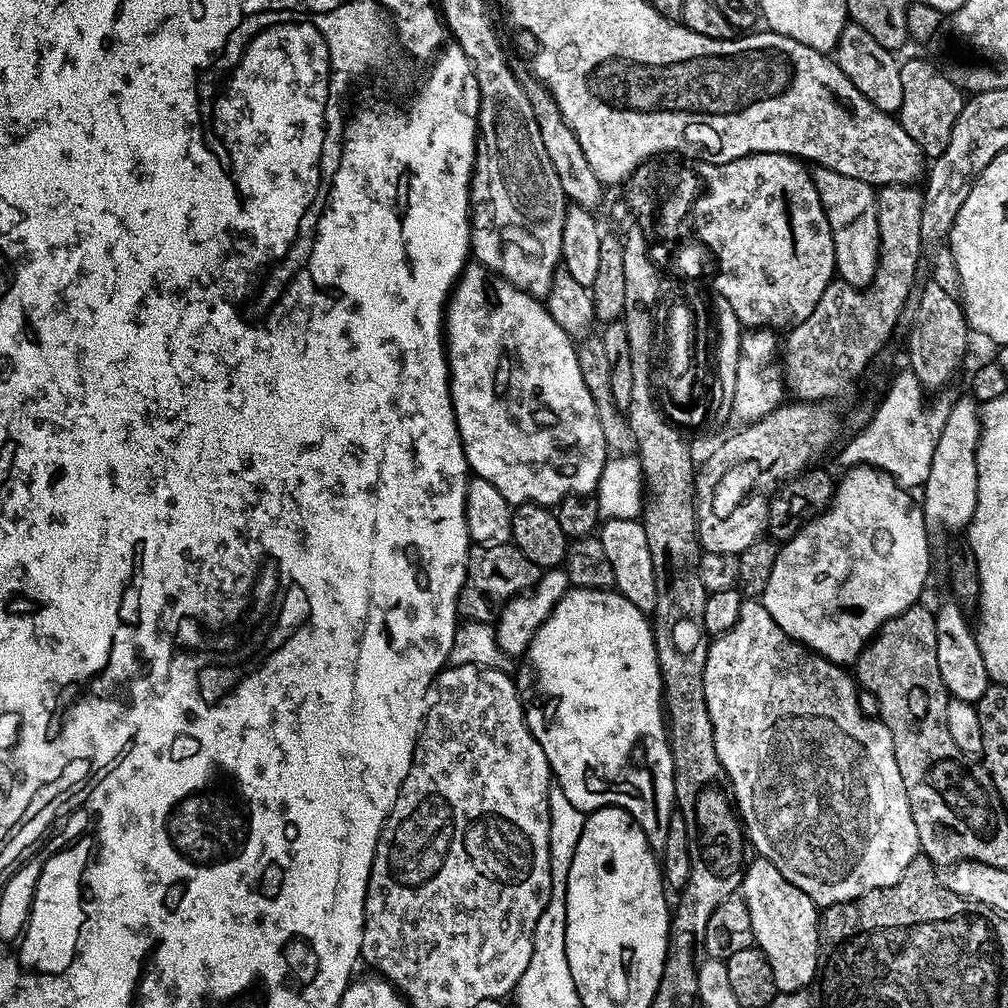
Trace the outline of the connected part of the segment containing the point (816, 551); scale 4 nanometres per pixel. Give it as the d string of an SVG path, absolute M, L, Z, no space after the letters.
M871 466L849 468L843 475L844 477L839 477L836 495L832 497L827 510L822 515L815 516L809 524L804 525L797 536L783 541L779 545L774 571L770 574L770 582L766 582L762 602L766 606L766 610L770 610L770 618L774 618L774 622L778 622L778 626L782 626L782 630L786 630L786 634L793 640L799 640L805 648L811 648L813 652L826 657L833 664L848 666L860 657L860 651L866 647L868 641L876 635L876 631L887 620L894 618L899 612L921 599L920 591L923 590L924 583L928 580L928 567L931 566L932 560L928 557L930 537L924 525L924 509L917 501L916 504L912 501L913 493L909 489L900 487L891 476L885 472L879 472L877 468Z

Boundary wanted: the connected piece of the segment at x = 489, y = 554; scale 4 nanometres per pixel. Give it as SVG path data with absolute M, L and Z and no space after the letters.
M513 543L502 546L478 544L469 547L464 585L460 591L460 597L456 599L457 613L465 621L476 620L484 624L495 621L497 610L503 608L516 596L535 588L541 575L542 569L537 564L532 564L530 558L526 558L526 554L522 554L522 550L518 550Z

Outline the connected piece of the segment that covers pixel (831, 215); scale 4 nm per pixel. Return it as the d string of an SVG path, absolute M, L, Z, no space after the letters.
M817 167L812 172L812 181L820 195L822 210L830 222L830 234L834 238L836 276L843 283L865 289L876 276L880 257L878 234L877 189L871 184L838 174L829 168Z

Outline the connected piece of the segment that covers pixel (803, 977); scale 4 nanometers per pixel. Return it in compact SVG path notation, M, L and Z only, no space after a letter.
M756 858L749 863L744 871L744 883L742 885L742 895L746 902L746 910L750 910L750 926L754 926L755 947L763 952L768 960L770 970L776 979L777 993L787 994L790 992L803 993L804 987L811 985L816 978L816 967L820 961L820 918L821 913L818 906L798 886L794 886L774 866L774 862L763 858Z

